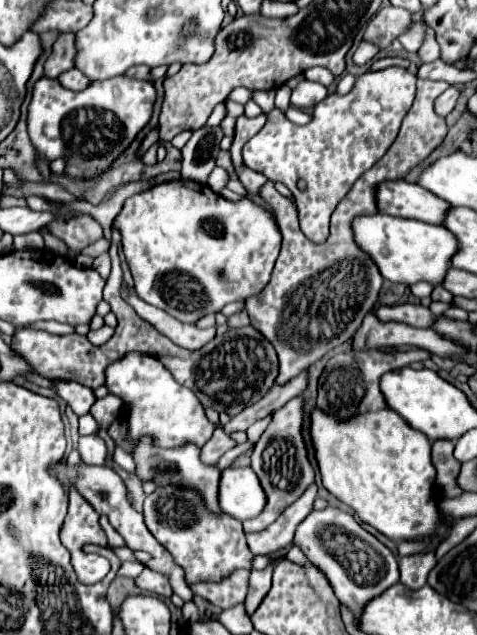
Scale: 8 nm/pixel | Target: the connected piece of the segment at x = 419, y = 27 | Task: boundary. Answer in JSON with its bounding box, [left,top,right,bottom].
[397,21,427,53]

